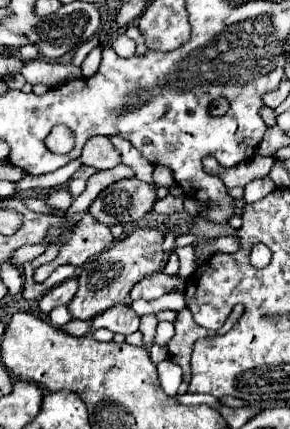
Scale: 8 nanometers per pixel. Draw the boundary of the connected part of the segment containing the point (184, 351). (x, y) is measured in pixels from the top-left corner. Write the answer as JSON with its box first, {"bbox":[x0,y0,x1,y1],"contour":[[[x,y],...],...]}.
{"bbox":[167,308,213,383],"contour":[[[187,308],[177,312],[177,318],[175,318],[173,326],[175,326],[175,336],[167,344],[168,352],[171,354],[170,359],[182,368],[183,381],[189,383],[192,376],[190,358],[193,344],[199,338],[209,336],[213,332],[195,324],[193,316],[191,316],[191,310],[187,310]]]}

